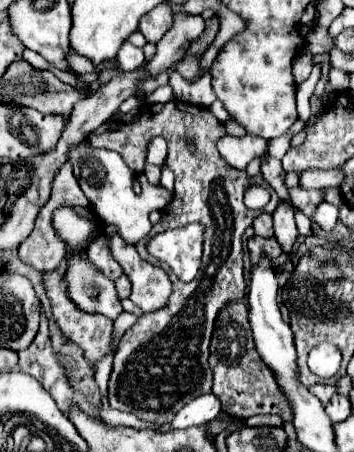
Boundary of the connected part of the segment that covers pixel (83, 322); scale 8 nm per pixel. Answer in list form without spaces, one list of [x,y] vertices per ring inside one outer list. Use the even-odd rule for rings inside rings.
[[[63,260],[57,268],[57,272],[49,272],[49,276],[45,276],[45,288],[47,288],[47,294],[53,302],[53,316],[55,316],[55,322],[59,324],[61,332],[73,340],[75,344],[79,344],[85,352],[85,358],[89,358],[91,362],[99,362],[107,352],[109,352],[109,346],[111,346],[111,332],[113,332],[113,322],[101,314],[85,314],[81,312],[79,308],[75,308],[75,304],[71,300],[67,300],[67,294],[65,294],[65,282],[63,282],[63,270],[65,270],[65,264],[67,260]]]

